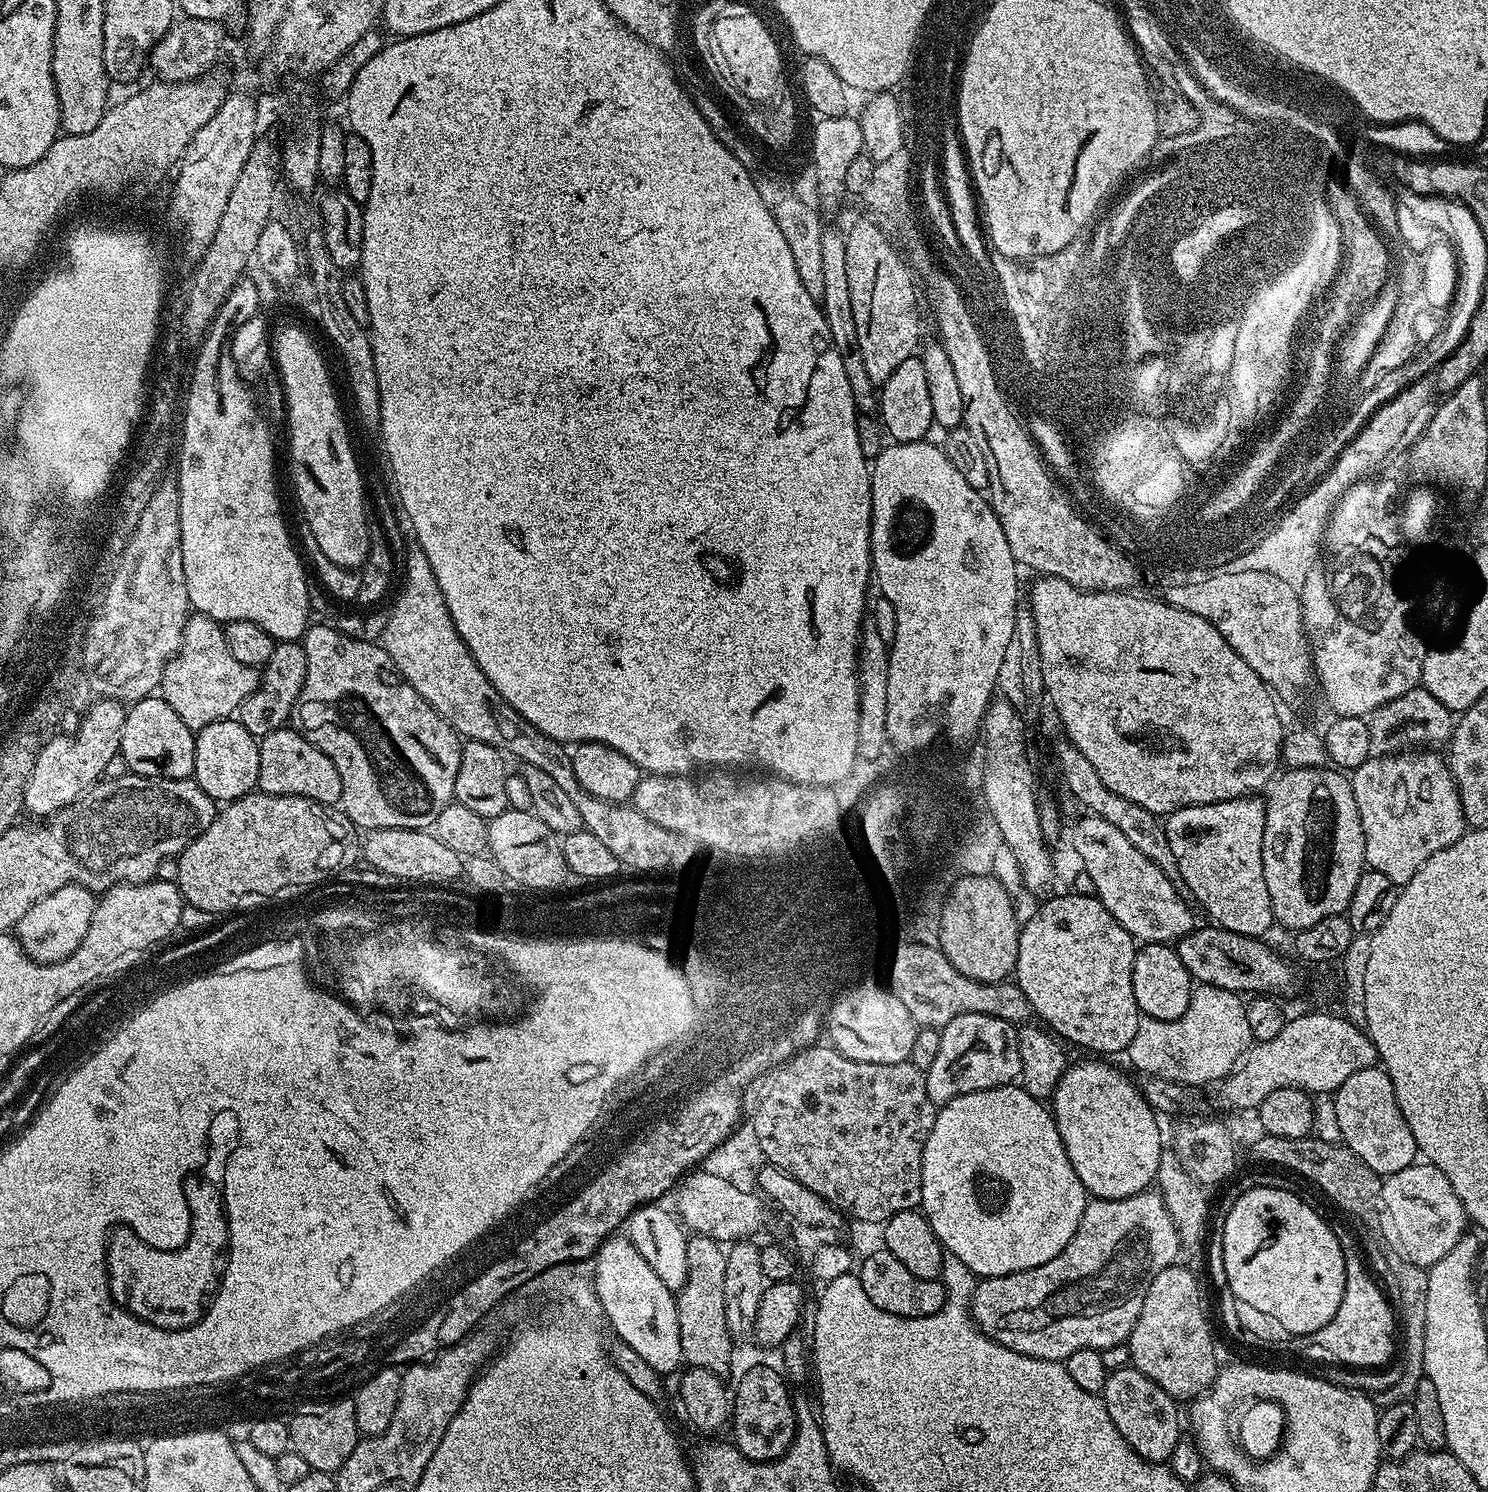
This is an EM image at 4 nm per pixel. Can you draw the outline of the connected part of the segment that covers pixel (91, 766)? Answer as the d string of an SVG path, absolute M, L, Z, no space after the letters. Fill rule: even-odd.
M98 700L83 713L83 719L73 736L61 734L53 737L52 748L47 748L45 755L40 756L28 791L28 804L37 810L40 818L53 816L67 804L75 804L107 773L104 771L107 770L108 763L114 758L117 759L120 751L125 711L125 705L121 701Z

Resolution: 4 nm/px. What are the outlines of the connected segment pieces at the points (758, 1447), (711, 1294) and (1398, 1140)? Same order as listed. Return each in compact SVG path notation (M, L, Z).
M764 1364L748 1368L740 1376L736 1392L734 1388L734 1403L730 1408L731 1439L747 1460L777 1460L791 1446L796 1433L794 1399L788 1393L785 1377L777 1369L776 1372Z
M689 1235L686 1250L686 1282L676 1296L678 1330L682 1338L683 1363L693 1368L705 1368L717 1374L724 1374L732 1360L734 1338L726 1326L726 1252L717 1241Z
M1383 1067L1358 1070L1358 1074L1350 1074L1346 1082L1334 1093L1332 1112L1336 1115L1336 1128L1340 1131L1339 1139L1370 1170L1374 1170L1381 1178L1388 1177L1398 1171L1406 1170L1417 1163L1418 1153L1414 1134L1410 1134L1410 1126L1406 1126L1406 1118L1402 1118L1402 1110L1398 1110L1398 1098L1394 1094L1394 1086Z

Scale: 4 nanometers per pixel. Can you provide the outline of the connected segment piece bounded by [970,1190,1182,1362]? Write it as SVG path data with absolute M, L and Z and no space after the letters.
M1145 1190L1134 1194L1130 1198L1118 1198L1117 1200L1092 1198L1089 1199L1086 1210L1082 1214L1074 1238L1068 1243L1066 1250L1062 1250L1062 1254L1058 1254L1058 1258L1050 1258L1050 1262L1042 1262L1042 1266L1034 1266L1030 1270L1018 1270L1014 1274L1006 1274L1005 1276L986 1276L977 1283L970 1305L972 1319L975 1320L976 1327L987 1334L994 1342L998 1342L1018 1354L1033 1356L1039 1360L1063 1362L1070 1354L1074 1354L1074 1350L1082 1350L1083 1348L1109 1350L1108 1348L1114 1347L1115 1344L1123 1345L1128 1340L1131 1331L1134 1330L1135 1323L1138 1322L1139 1311L1142 1310L1143 1299L1150 1288L1150 1284L1162 1270L1177 1263L1178 1258L1176 1258L1176 1255L1180 1251L1182 1251L1180 1235L1166 1210L1164 1197L1160 1195L1159 1191Z

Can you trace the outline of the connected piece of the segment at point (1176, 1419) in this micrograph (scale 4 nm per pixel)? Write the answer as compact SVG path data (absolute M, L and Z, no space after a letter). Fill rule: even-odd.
M1133 1366L1126 1368L1113 1367L1106 1378L1106 1386L1102 1393L1106 1406L1106 1414L1110 1414L1110 1422L1118 1426L1118 1434L1126 1438L1130 1450L1151 1464L1168 1464L1174 1448L1177 1446L1180 1431L1180 1412L1178 1401L1162 1390L1161 1386Z

